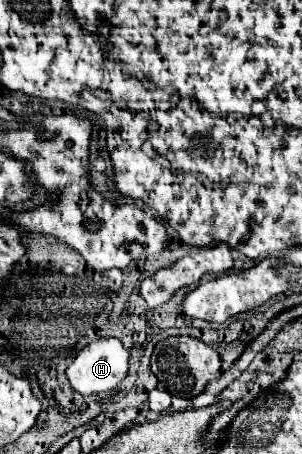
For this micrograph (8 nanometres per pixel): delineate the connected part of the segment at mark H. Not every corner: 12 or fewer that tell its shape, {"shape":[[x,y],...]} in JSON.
{"shape":[[98,338],[68,366],[80,394],[114,390],[126,378],[128,348]]}

